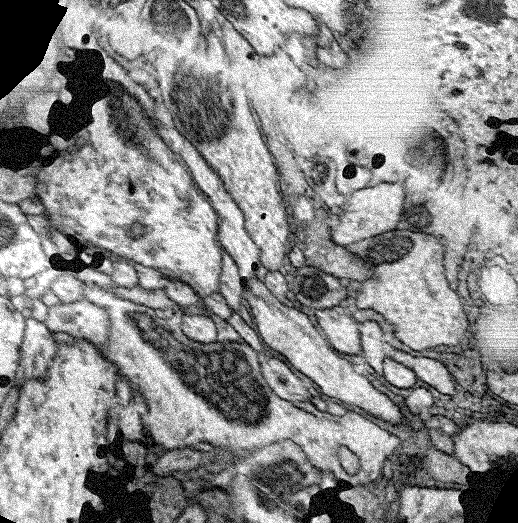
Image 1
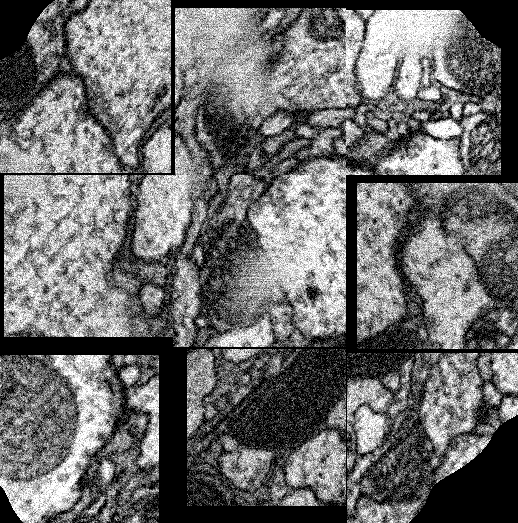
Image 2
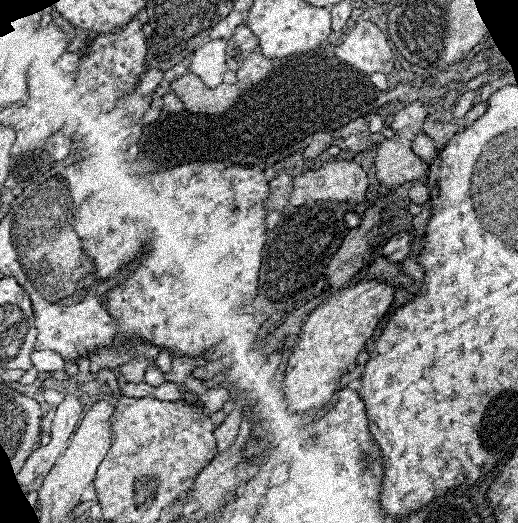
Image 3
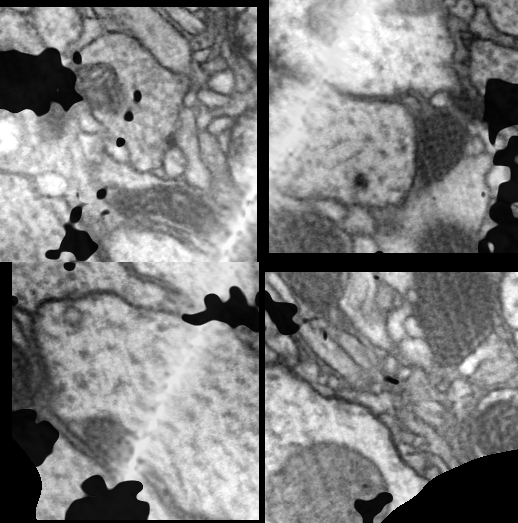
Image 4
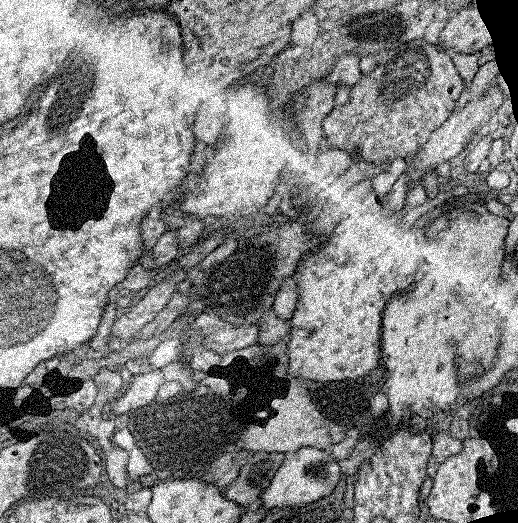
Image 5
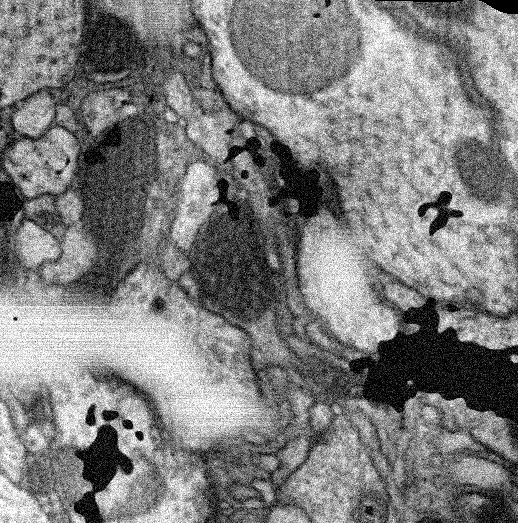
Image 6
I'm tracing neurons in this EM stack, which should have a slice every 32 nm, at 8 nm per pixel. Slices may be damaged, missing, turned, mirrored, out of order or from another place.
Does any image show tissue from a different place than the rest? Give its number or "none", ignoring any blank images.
1

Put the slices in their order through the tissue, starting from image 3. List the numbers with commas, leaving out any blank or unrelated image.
3, 2, 6, 4, 5

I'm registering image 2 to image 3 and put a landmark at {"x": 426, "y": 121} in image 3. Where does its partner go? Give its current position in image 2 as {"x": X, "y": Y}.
{"x": 139, "y": 447}

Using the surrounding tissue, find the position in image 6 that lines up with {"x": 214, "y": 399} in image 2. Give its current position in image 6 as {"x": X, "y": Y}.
{"x": 177, "y": 127}

